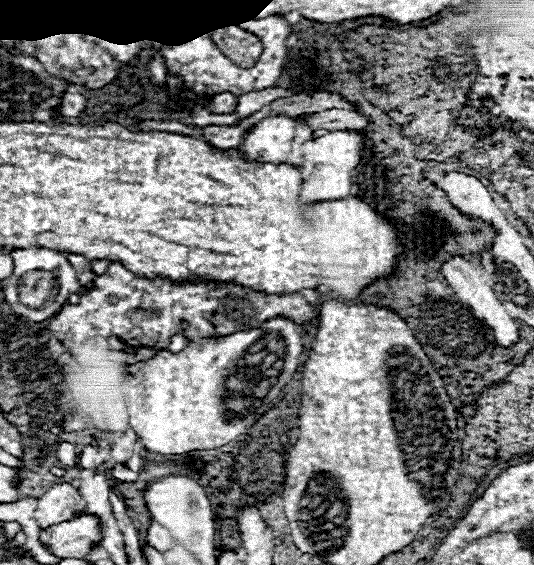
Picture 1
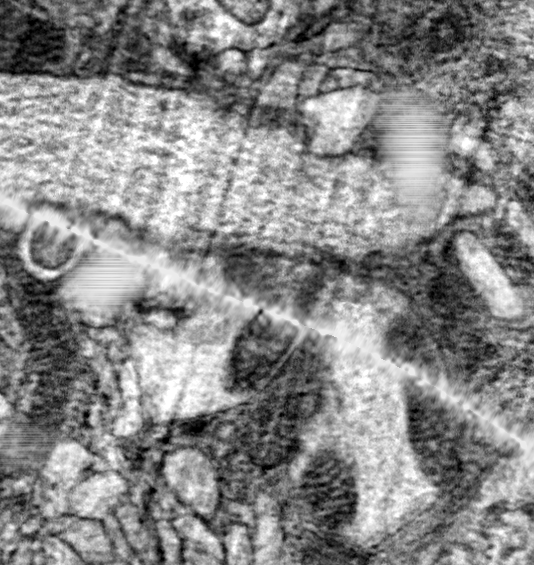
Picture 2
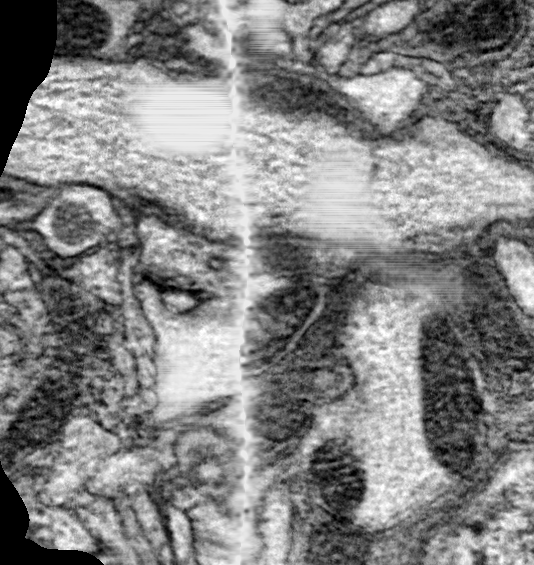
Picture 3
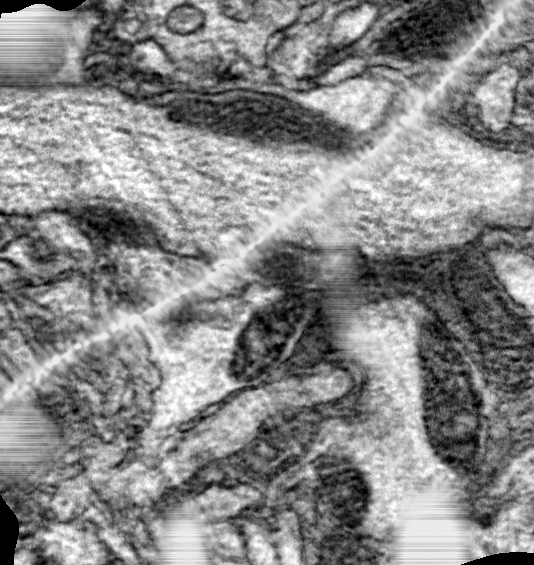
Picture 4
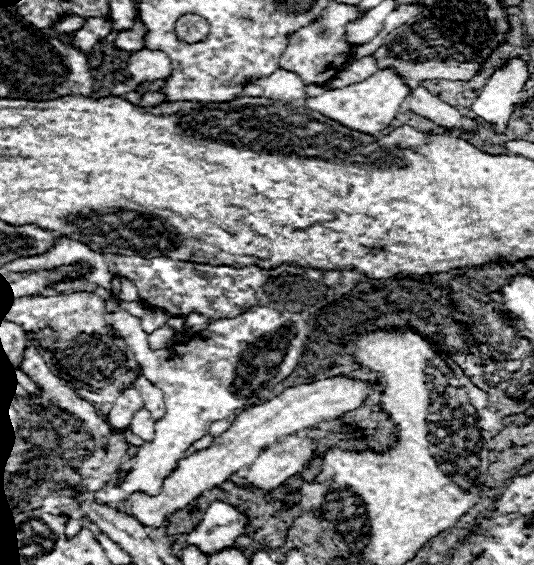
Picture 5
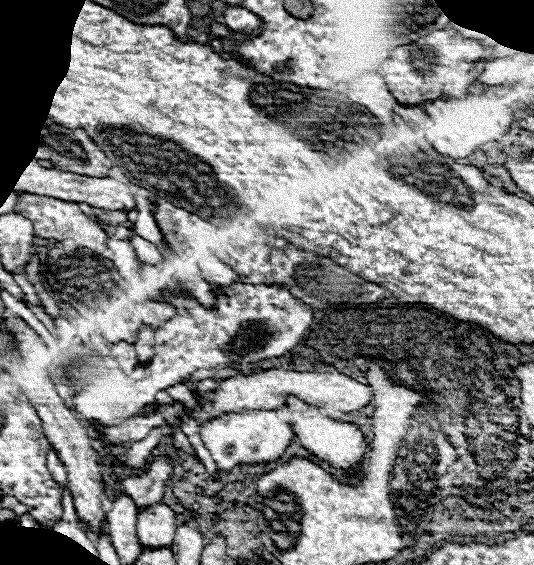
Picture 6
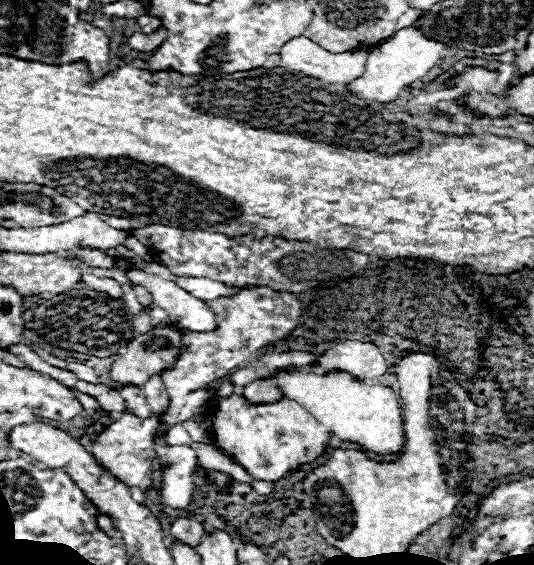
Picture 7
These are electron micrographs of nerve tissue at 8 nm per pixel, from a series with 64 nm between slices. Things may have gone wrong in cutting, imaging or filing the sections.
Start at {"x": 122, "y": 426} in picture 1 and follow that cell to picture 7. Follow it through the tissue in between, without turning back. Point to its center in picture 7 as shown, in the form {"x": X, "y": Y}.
{"x": 133, "y": 397}

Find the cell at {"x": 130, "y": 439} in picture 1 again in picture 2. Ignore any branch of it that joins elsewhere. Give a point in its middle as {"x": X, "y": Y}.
{"x": 129, "y": 423}

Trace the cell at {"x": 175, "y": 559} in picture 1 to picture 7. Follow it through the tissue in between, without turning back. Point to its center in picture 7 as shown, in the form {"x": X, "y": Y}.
{"x": 218, "y": 552}

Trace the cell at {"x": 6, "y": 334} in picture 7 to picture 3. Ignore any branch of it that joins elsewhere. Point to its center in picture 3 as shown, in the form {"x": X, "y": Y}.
{"x": 10, "y": 271}

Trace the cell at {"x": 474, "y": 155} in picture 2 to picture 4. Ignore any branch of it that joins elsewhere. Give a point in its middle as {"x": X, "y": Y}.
{"x": 496, "y": 96}

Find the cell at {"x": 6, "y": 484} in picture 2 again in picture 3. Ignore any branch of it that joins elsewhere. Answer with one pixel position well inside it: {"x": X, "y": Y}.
{"x": 43, "y": 459}

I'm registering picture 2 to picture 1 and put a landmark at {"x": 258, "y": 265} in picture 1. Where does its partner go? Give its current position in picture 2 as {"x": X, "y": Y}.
{"x": 259, "y": 221}

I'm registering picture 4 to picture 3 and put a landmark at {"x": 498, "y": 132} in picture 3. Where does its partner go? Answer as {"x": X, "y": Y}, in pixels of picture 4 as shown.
{"x": 474, "y": 124}

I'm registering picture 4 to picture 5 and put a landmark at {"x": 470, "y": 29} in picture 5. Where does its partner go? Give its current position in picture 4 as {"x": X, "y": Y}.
{"x": 464, "y": 28}

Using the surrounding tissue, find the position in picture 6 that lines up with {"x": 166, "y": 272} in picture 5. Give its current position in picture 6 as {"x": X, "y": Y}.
{"x": 189, "y": 224}

